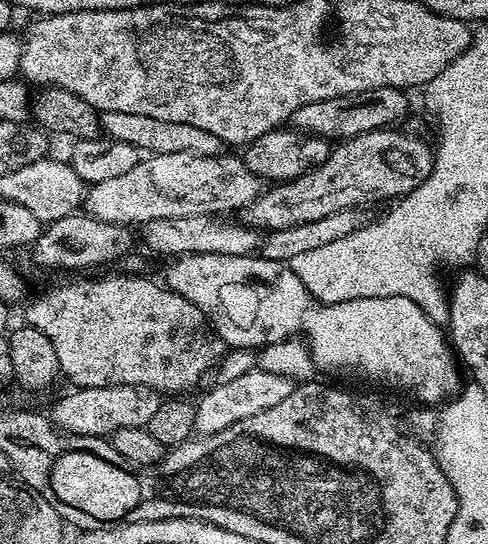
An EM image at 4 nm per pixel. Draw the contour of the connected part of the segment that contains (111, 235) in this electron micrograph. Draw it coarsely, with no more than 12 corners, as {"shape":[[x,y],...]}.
{"shape":[[86,211],[50,222],[30,246],[43,269],[105,265],[134,247],[132,226]]}

